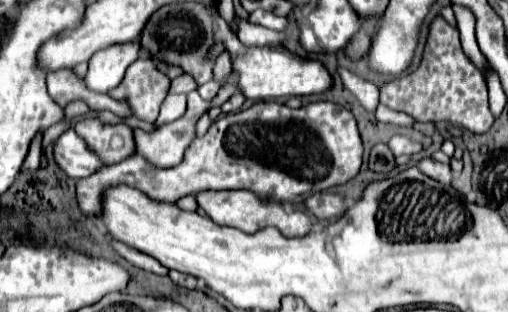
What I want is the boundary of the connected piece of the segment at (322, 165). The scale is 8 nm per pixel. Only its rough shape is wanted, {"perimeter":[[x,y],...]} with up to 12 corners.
{"perimeter":[[258,101],[176,167],[134,155],[78,183],[100,219],[122,183],[162,203],[248,189],[280,203],[354,179],[344,107]]}

